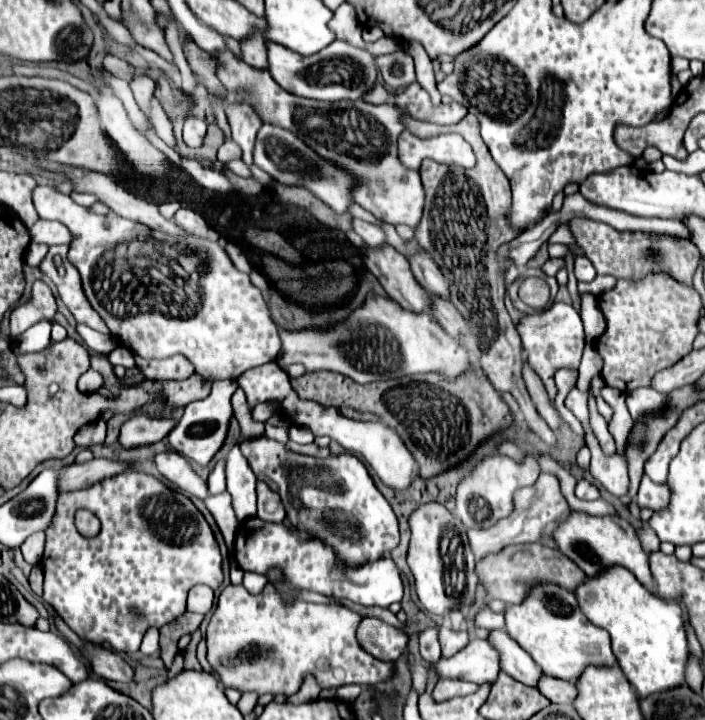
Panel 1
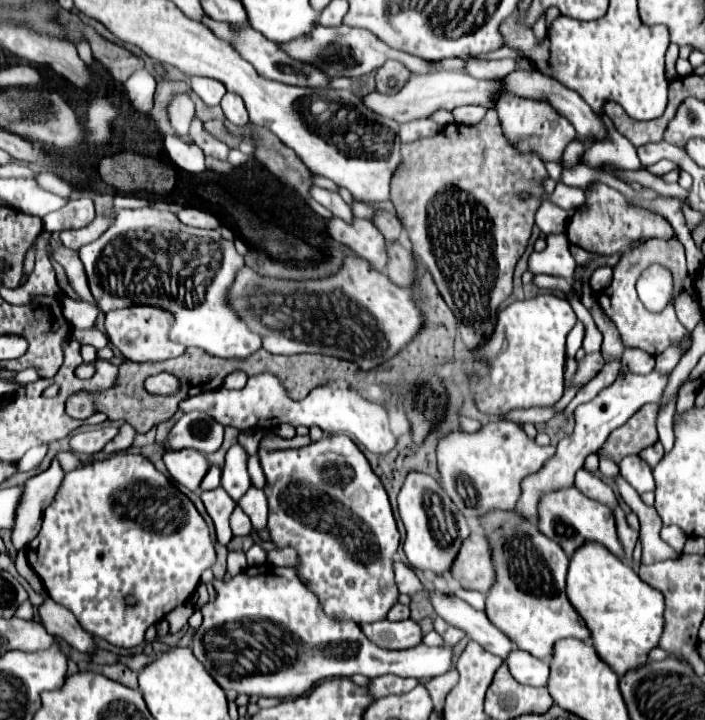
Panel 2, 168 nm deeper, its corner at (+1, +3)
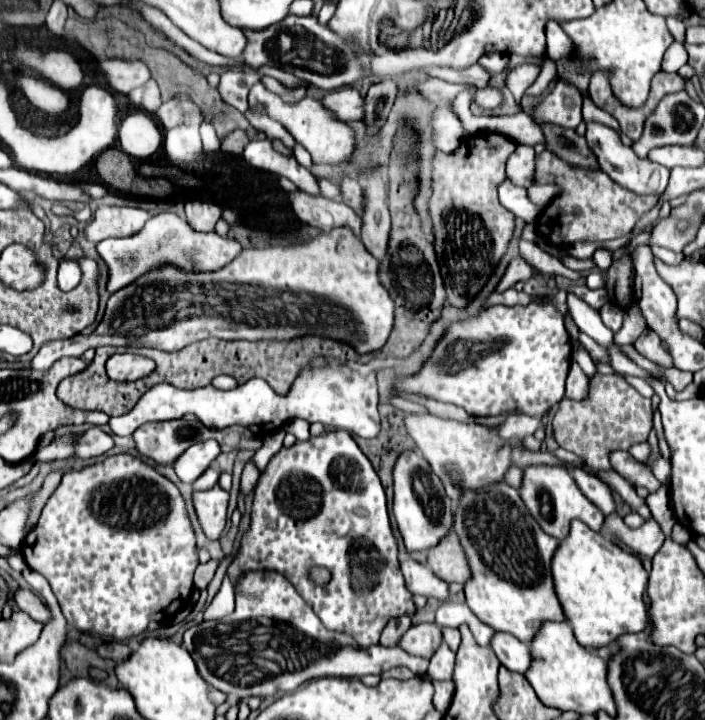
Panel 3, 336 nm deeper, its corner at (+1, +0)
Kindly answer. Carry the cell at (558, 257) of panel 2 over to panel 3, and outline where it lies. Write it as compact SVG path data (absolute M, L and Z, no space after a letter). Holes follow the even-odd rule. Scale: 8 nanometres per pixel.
M517 256L517 258L513 258L513 260L509 262L509 266L507 266L501 282L497 284L495 292L503 292L503 290L511 288L511 286L513 286L515 282L519 282L519 280L529 280L533 274L535 274L535 270L533 270L521 256Z

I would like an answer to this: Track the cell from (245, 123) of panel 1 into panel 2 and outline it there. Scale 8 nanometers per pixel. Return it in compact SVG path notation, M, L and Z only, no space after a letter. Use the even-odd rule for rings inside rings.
M225 93L223 101L221 101L221 109L225 113L225 117L231 121L231 123L237 123L237 125L247 125L249 123L249 115L247 115L247 109L245 109L245 103L239 95L235 93Z

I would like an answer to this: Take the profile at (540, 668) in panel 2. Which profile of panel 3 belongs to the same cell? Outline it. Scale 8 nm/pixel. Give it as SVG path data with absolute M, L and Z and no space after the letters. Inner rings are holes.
M495 632L493 634L493 642L489 644L491 650L495 652L495 656L499 658L499 662L509 668L511 672L521 672L525 674L525 670L531 664L531 652L529 652L529 644L517 640L513 634L505 634L505 632Z

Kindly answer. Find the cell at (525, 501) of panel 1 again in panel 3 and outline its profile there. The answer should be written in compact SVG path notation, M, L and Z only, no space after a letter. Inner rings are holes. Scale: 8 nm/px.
M571 362L571 368L569 368L569 374L567 374L565 396L573 398L573 400L583 400L587 396L587 390L589 390L589 380L587 380L585 372L579 368L577 362Z

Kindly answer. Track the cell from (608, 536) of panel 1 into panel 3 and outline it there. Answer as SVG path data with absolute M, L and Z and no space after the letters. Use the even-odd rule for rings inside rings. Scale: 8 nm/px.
M545 464L525 466L519 494L523 494L523 502L525 502L527 510L533 514L533 518L539 522L539 526L557 540L563 540L567 536L571 520L581 520L591 530L597 530L597 532L603 526L605 516L601 514L601 510L597 506L593 506L593 502L589 502L581 494L581 490L575 486L575 480L571 478L571 474L561 466L545 466Z

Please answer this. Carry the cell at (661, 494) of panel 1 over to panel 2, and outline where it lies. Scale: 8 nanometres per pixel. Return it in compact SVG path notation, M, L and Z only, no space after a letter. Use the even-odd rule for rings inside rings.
M629 455L619 463L619 471L621 475L631 483L633 489L637 489L639 495L653 491L655 483L653 483L653 473L651 467L639 457L639 455Z

